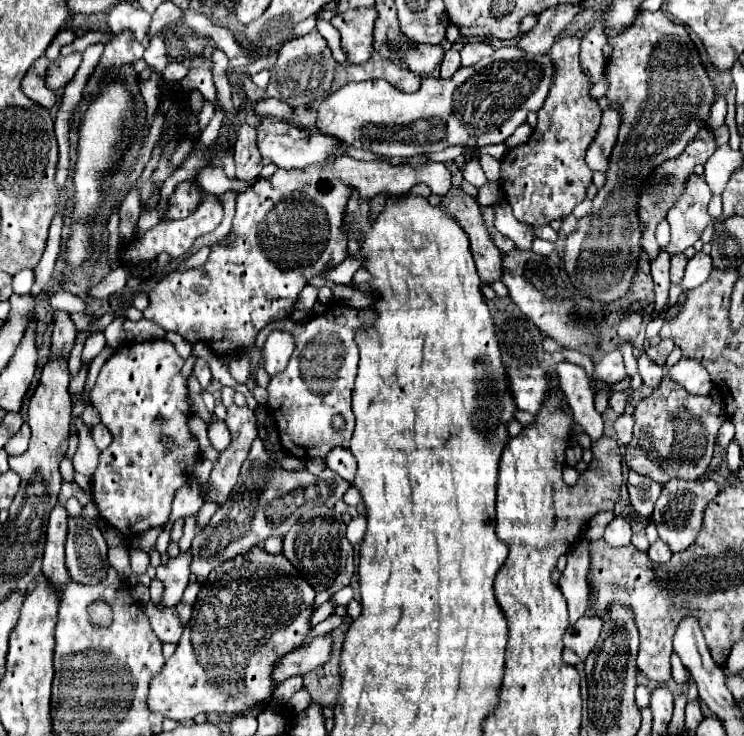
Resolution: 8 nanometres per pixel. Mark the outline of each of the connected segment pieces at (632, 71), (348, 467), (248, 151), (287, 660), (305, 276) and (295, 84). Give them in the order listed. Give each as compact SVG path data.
M638 12L634 24L620 32L620 36L610 36L610 62L606 66L606 76L610 80L608 98L622 104L622 126L618 134L618 142L610 156L610 168L606 172L606 184L600 188L594 198L592 212L578 222L578 230L566 238L564 248L564 264L570 280L576 288L588 294L592 300L614 302L622 298L632 284L632 276L636 272L638 256L640 256L640 220L638 220L638 198L636 188L644 178L652 174L656 166L664 160L678 156L686 144L696 136L700 128L706 126L706 118L710 114L710 106L716 98L714 86L708 78L704 66L700 66L700 56L690 40L684 26L674 24L664 12Z
M334 448L325 457L325 466L336 470L348 482L353 482L357 471L357 463L349 448Z
M242 124L238 130L238 140L234 144L234 160L236 160L236 178L244 182L254 182L264 168L262 156L256 146L256 132L252 126Z
M316 636L306 648L296 650L294 654L286 654L272 672L274 680L280 684L294 674L308 674L330 660L334 640L330 636Z
M340 156L328 166L308 166L304 170L284 170L278 168L272 176L256 182L252 188L238 194L236 216L232 226L232 244L216 244L210 250L208 262L198 270L172 270L164 274L156 286L150 290L150 304L144 310L144 318L160 324L164 330L178 332L190 344L206 342L212 350L226 350L226 356L238 352L248 354L252 362L250 378L246 382L248 390L256 388L254 370L256 370L256 336L258 332L274 320L288 316L298 300L298 292L308 284L310 278L324 274L326 270L336 268L346 256L346 234L344 234L344 210L350 194L350 186L356 186L362 196L374 196L380 192L404 194L414 184L424 182L430 186L432 194L446 196L452 188L452 172L446 164L426 164L422 168L392 166L388 162L362 162L350 156Z
M310 32L306 36L292 38L278 50L278 62L276 62L274 70L270 72L270 84L268 84L266 92L272 98L288 102L292 108L310 106L324 92L330 90L336 64L338 62L334 60L326 40L318 32Z

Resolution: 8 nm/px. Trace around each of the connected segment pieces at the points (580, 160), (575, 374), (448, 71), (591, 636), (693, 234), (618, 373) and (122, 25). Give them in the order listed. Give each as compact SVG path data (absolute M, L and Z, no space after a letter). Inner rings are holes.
M564 36L556 40L550 48L552 64L556 74L552 76L550 94L544 102L544 106L538 110L538 124L528 138L526 144L516 146L504 154L500 160L500 188L504 192L504 198L508 200L514 216L528 224L528 226L544 226L560 216L572 214L574 206L580 204L586 198L586 190L592 184L592 170L588 168L584 156L588 146L592 144L592 138L596 138L596 130L602 122L602 108L598 106L598 100L590 96L590 90L594 86L592 78L582 70L580 64L580 38L578 36Z
M564 360L556 366L556 376L560 390L566 394L566 400L574 412L576 422L586 430L592 440L602 438L604 422L594 408L594 394L584 368Z
M448 50L444 60L442 60L442 64L440 64L440 76L450 78L458 68L460 68L460 52Z
M582 616L574 626L570 626L564 634L564 644L568 648L572 648L582 662L586 660L586 656L596 648L596 642L600 638L600 630L602 630L602 618L596 616Z
M696 174L690 176L686 192L668 210L672 240L668 246L660 248L662 252L670 256L682 254L686 248L690 248L698 240L698 236L702 234L706 226L720 222L708 214L708 202L711 198L712 192L706 186L706 180Z
M614 350L614 352L604 354L596 362L592 380L594 382L604 382L604 384L612 386L612 384L624 380L624 376L626 376L626 370L624 370L624 362L622 362L622 354L618 350Z
M122 2L106 14L106 26L108 26L108 32L112 32L112 34L118 34L120 30L128 28L142 42L144 32L150 26L150 14L144 12L142 8L126 6L126 2Z

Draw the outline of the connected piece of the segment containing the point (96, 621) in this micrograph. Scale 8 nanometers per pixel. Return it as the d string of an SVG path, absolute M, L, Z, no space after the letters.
M96 602L88 608L90 620L94 626L108 626L108 622L112 622L112 610L108 604L104 602Z

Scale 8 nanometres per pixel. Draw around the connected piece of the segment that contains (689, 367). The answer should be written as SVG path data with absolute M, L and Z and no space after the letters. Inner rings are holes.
M682 358L678 364L668 368L668 374L690 394L710 394L710 390L714 388L710 374L694 358Z

